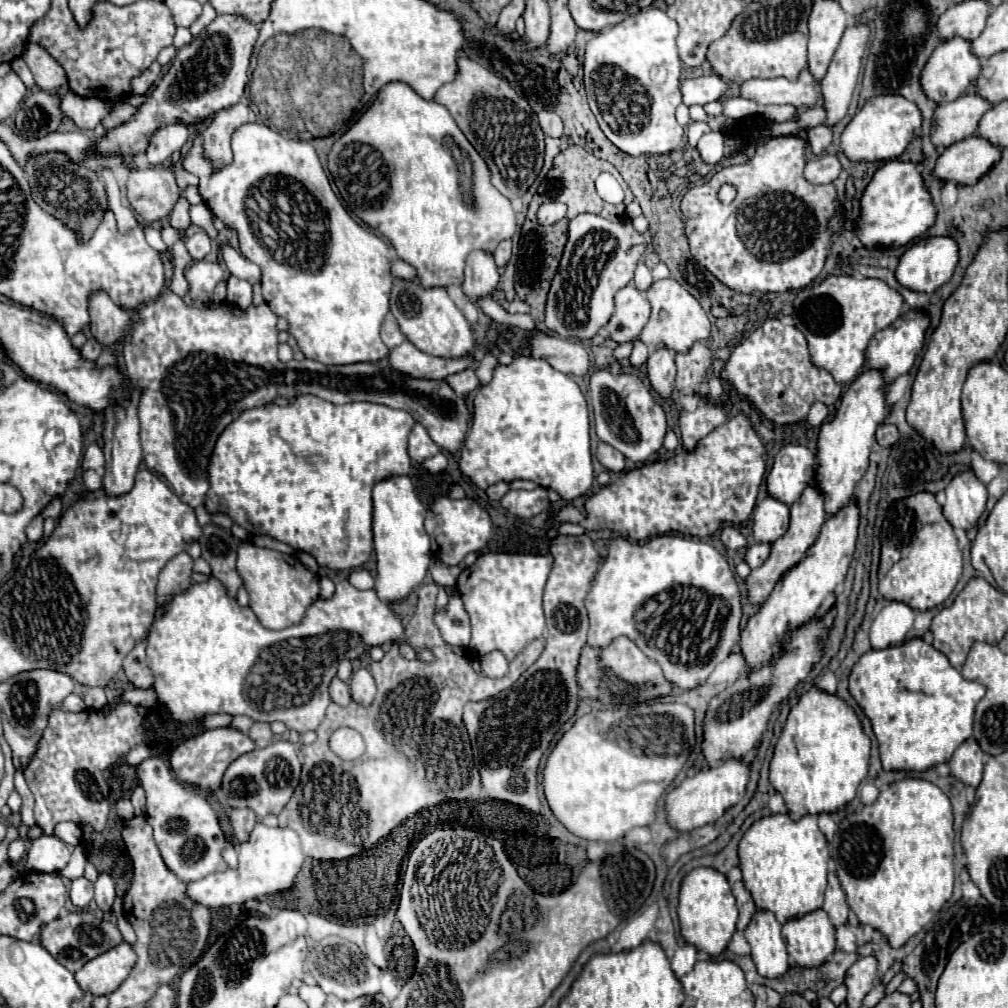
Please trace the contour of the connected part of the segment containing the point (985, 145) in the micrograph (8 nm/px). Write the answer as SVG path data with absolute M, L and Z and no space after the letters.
M979 134L951 144L941 152L935 164L935 174L957 184L975 184L995 162L1001 160L1003 148L981 138Z

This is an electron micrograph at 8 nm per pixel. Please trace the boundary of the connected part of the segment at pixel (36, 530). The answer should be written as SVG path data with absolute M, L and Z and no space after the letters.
M41 516L33 518L31 524L27 526L25 534L27 534L27 540L29 540L29 542L39 542L41 536L43 536L43 518L41 518Z

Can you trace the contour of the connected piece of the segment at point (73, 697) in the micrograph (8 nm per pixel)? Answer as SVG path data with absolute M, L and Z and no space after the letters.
M69 694L65 698L65 702L63 702L63 710L67 710L67 712L83 712L85 710L85 702L77 694Z

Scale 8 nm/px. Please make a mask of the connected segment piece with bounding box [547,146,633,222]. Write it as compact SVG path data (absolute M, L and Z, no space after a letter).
M569 146L567 150L563 150L561 154L557 154L555 162L553 162L553 170L547 174L547 190L549 190L549 198L551 200L557 200L557 202L565 202L569 206L569 214L567 214L567 220L581 214L581 212L591 212L591 214L597 214L597 216L603 216L603 218L609 218L613 222L621 220L623 218L623 210L625 210L625 204L629 204L633 200L633 194L631 190L627 188L625 184L625 202L619 204L619 206L611 206L607 204L605 200L599 198L599 194L595 192L595 186L593 186L593 180L601 174L601 172L611 172L615 178L621 180L621 174L605 160L599 160L595 158L593 154L589 154L587 150L579 148L579 146Z

